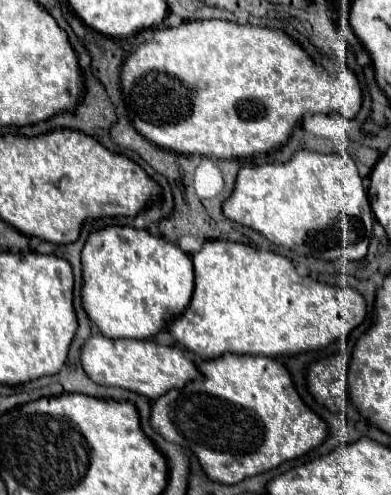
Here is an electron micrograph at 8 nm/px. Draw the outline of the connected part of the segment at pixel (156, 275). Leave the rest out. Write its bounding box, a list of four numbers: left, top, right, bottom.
[81,226,193,338]

